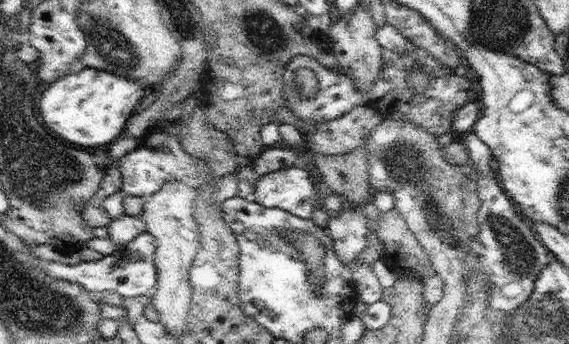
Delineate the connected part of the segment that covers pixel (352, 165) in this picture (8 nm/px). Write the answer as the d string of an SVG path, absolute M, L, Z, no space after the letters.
M367 142L344 156L315 153L315 162L324 182L337 189L346 208L361 207L371 200L368 179Z

